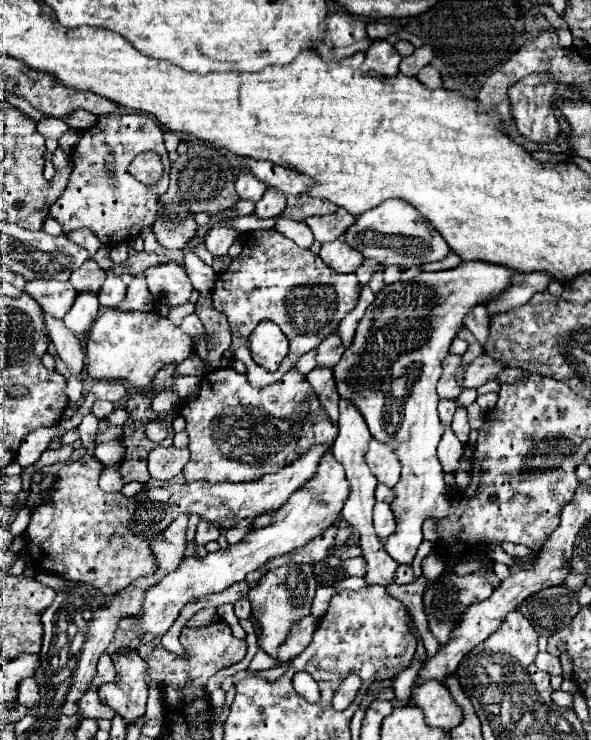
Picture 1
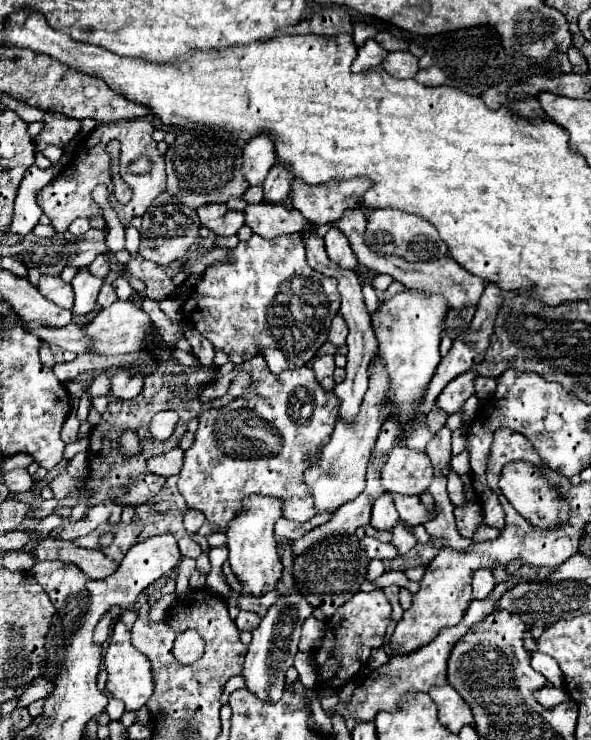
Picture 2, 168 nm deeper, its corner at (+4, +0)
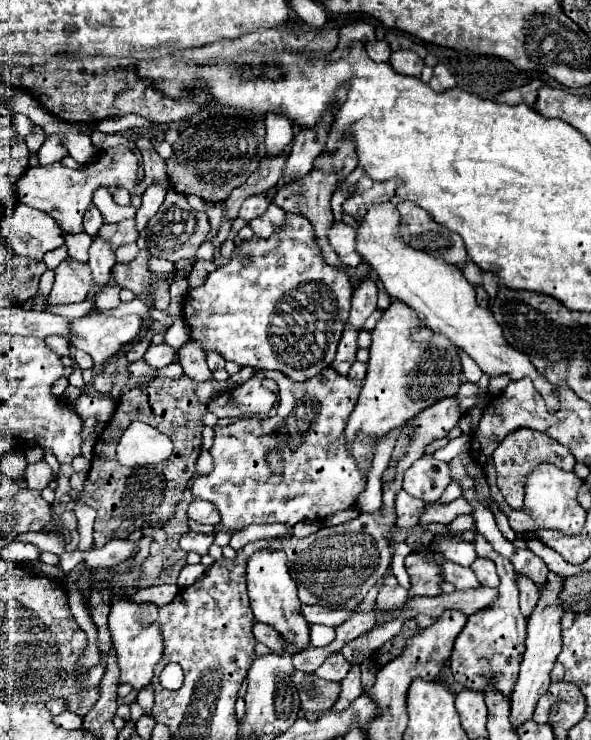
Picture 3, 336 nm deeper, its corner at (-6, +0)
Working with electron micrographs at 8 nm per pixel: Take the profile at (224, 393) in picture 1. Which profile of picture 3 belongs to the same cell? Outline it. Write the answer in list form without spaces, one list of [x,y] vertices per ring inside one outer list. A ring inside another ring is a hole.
[[[326,368],[320,376],[312,376],[304,382],[288,380],[282,372],[262,370],[264,378],[272,378],[278,384],[278,410],[276,416],[268,418],[238,418],[228,426],[214,426],[214,444],[210,448],[214,470],[206,476],[198,476],[192,482],[192,496],[212,502],[220,516],[222,524],[236,532],[250,524],[272,524],[284,522],[294,526],[298,522],[320,522],[326,516],[350,508],[356,504],[356,498],[364,490],[364,476],[356,468],[354,458],[346,450],[344,426],[354,410],[362,382],[350,382],[346,376],[340,376],[336,370]],[[278,450],[284,460],[284,472],[272,472],[266,464],[266,454]]]

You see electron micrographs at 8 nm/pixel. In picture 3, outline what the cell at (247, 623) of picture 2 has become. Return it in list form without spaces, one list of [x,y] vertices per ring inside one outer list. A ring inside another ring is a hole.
[[[256,622],[254,624],[254,636],[258,642],[266,644],[272,652],[282,652],[282,644],[278,640],[278,632],[276,628],[272,628],[270,624],[262,624],[262,622]]]

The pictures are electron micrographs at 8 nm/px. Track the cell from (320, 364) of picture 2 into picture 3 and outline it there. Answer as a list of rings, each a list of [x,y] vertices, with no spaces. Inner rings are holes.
[[[346,326],[344,334],[342,334],[342,338],[340,338],[340,344],[338,344],[336,358],[334,358],[334,362],[330,364],[330,366],[332,366],[336,372],[340,372],[342,376],[346,376],[348,370],[350,370],[350,366],[356,362],[356,350],[358,350],[356,338],[358,338],[358,330]]]

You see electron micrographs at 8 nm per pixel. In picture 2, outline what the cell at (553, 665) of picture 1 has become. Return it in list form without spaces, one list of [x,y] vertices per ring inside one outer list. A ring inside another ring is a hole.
[[[536,652],[532,654],[532,668],[536,672],[540,672],[548,682],[552,682],[556,688],[562,688],[564,686],[564,680],[562,680],[562,670],[558,666],[558,662],[548,656],[548,654],[542,654],[542,652]]]

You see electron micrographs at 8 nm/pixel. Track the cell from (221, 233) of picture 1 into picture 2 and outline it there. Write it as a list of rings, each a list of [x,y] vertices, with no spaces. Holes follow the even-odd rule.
[[[228,210],[222,218],[210,220],[208,228],[216,232],[216,236],[232,236],[244,226],[244,212],[240,210]]]

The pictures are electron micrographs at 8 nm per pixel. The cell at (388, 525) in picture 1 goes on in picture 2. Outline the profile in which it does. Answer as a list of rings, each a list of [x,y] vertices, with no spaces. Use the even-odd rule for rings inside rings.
[[[382,494],[382,496],[374,502],[370,524],[372,524],[376,530],[392,530],[398,522],[400,522],[400,516],[398,516],[398,512],[396,512],[396,506],[394,506],[392,496],[390,496],[390,494]]]

